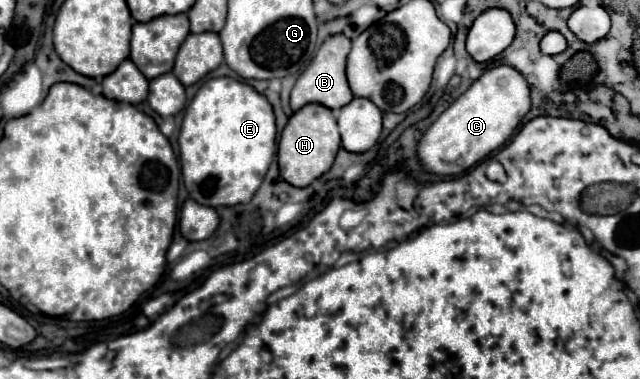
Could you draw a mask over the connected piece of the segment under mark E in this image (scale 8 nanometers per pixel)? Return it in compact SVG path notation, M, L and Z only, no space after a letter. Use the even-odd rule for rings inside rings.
M213 77L203 83L185 109L179 133L183 183L201 205L249 203L265 179L275 155L275 115L265 95L233 77Z

